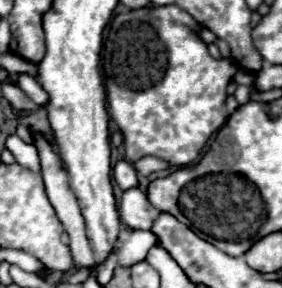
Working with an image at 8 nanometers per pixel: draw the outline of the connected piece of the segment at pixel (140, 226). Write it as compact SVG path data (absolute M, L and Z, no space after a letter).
M130 188L124 192L120 202L120 218L122 222L132 230L150 230L152 222L160 216L160 210L156 210L146 194L138 188Z

